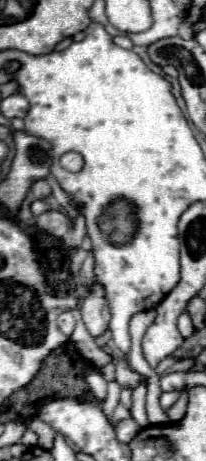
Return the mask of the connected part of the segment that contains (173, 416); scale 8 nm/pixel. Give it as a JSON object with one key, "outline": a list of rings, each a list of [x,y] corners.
{"outline":[[[181,392],[181,398],[173,408],[167,410],[167,416],[171,422],[179,422],[185,416],[185,410],[187,410],[187,392]]]}

